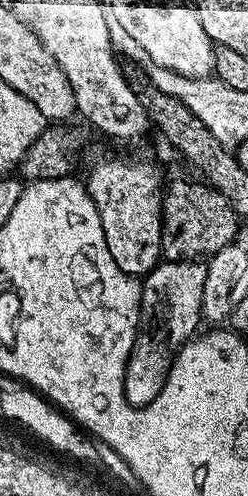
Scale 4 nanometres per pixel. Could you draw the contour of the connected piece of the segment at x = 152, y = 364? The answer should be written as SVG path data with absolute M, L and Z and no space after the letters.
M158 262L151 273L144 275L141 282L141 324L129 363L125 369L125 399L133 406L146 406L159 396L167 376L171 372L173 359L181 347L198 333L202 325L201 305L203 284L207 280L206 263Z

